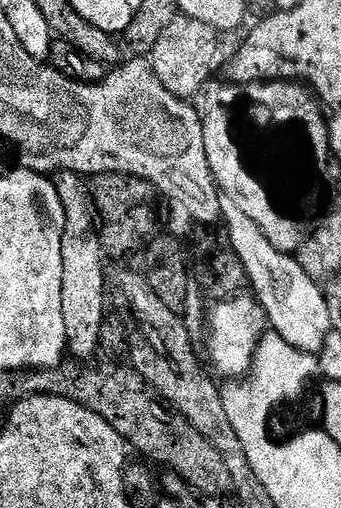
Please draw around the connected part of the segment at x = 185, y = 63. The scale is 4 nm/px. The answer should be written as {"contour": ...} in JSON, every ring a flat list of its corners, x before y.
{"contour":[[179,16,164,28,164,36,156,40,152,55,152,65,160,84,172,92,172,96,194,100,194,97,206,86,206,81,214,74,214,65,218,62,219,31,214,30,204,20]]}

